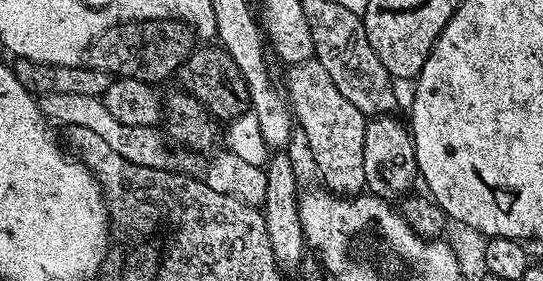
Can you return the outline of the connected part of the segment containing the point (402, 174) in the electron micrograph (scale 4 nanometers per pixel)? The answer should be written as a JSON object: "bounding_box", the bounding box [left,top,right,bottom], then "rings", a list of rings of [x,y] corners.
{"bounding_box":[363,115,418,203],"rings":[[[373,115],[365,122],[363,131],[363,173],[365,189],[372,196],[381,197],[390,203],[397,203],[414,192],[413,184],[418,184],[417,160],[413,135],[397,115]]]}

